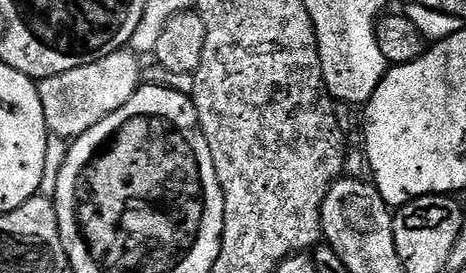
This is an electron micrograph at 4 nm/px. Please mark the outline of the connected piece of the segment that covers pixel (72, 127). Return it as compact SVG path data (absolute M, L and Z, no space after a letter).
M122 49L99 61L91 61L91 65L79 65L79 69L67 69L67 73L40 80L37 92L39 101L43 101L43 117L50 132L58 139L72 141L99 125L99 121L115 113L115 109L127 105L143 83L140 61L132 50Z

